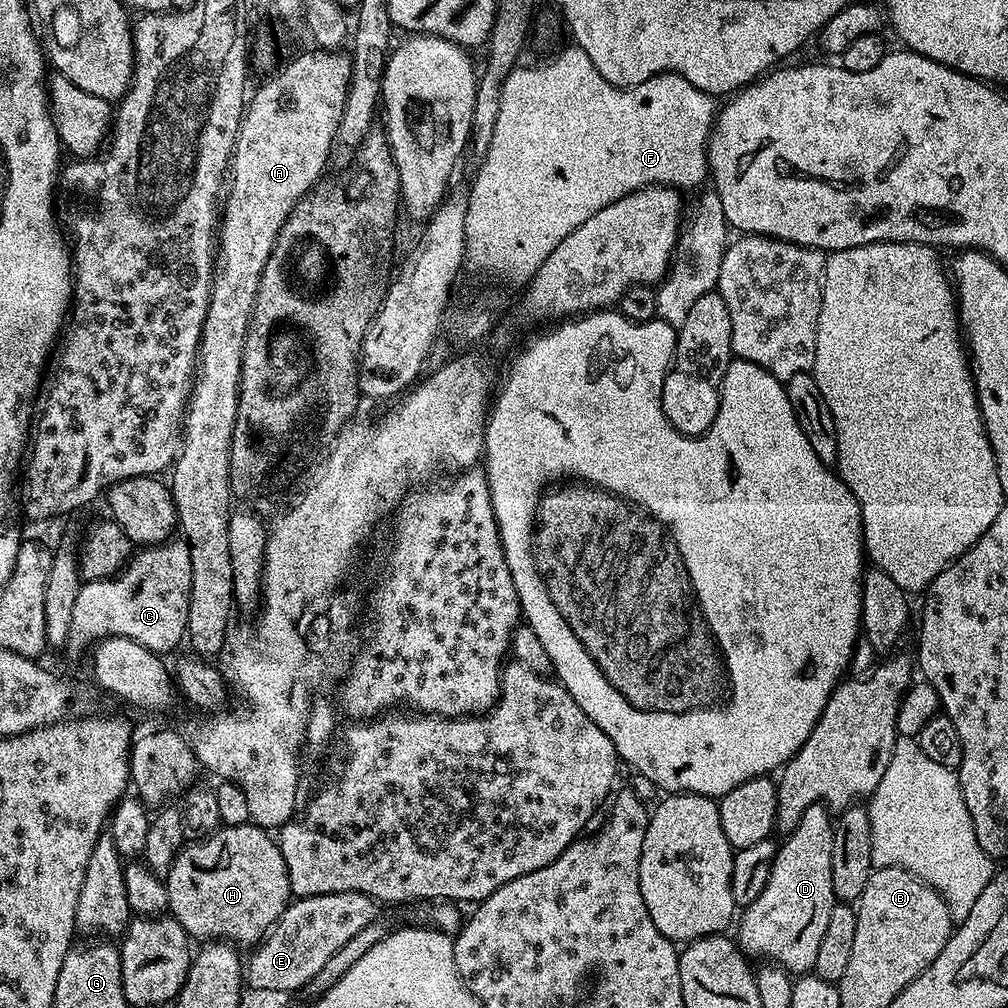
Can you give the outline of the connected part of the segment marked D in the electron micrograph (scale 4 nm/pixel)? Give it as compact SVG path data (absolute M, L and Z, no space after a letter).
M815 804L804 811L796 829L783 837L784 844L782 840L777 847L776 857L770 866L770 878L762 894L758 894L754 902L747 904L738 916L738 927L734 936L745 956L761 956L761 961L778 964L789 974L812 972L818 945L822 943L826 926L830 922L830 910L834 910L838 902L834 894L834 878L830 878L830 853L834 850L833 823L833 813L823 804Z

